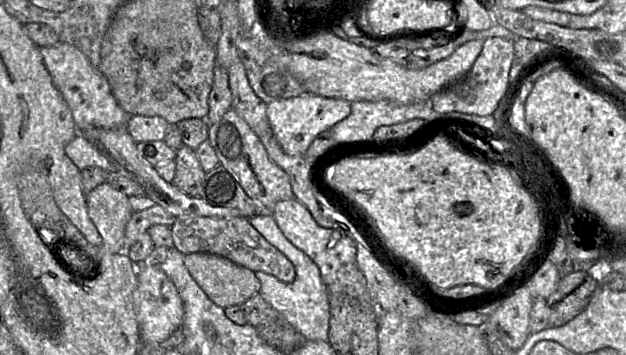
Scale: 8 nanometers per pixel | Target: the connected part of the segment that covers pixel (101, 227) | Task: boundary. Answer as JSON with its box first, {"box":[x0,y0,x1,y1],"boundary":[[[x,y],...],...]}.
{"box":[72,181,133,262],"boundary":[[[105,181],[97,185],[87,195],[87,210],[90,219],[102,237],[102,244],[101,246],[90,244],[80,232],[77,237],[74,236],[74,238],[76,238],[76,244],[72,246],[81,249],[87,258],[91,256],[91,260],[95,262],[96,260],[100,261],[104,254],[115,254],[125,251],[125,228],[133,213],[129,204],[129,197]]]}

